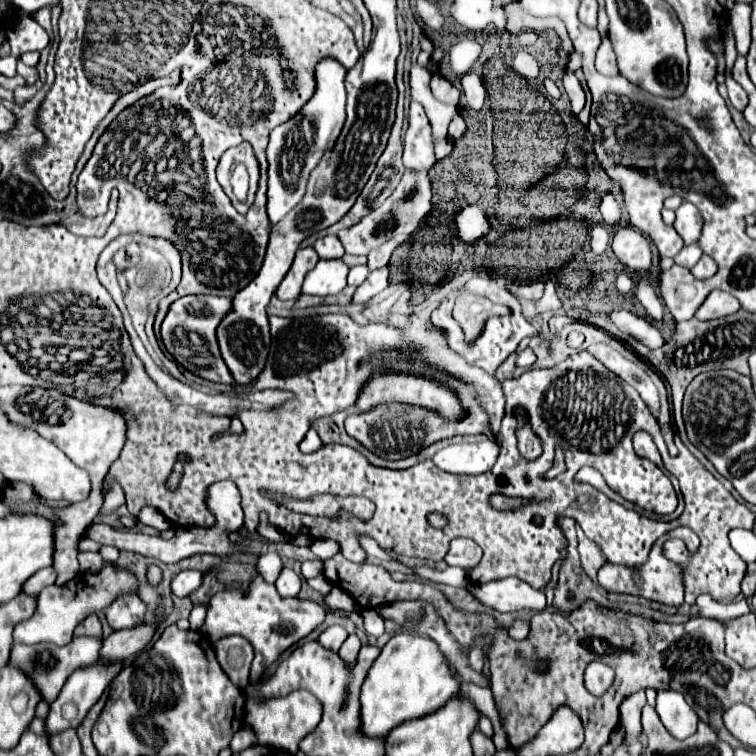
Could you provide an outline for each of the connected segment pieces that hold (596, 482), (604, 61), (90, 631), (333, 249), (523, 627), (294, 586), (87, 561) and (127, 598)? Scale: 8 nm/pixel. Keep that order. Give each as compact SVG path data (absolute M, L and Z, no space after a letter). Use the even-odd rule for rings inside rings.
M583 467L583 469L577 473L577 483L587 483L587 485L595 487L597 491L605 493L607 497L611 497L613 501L619 499L619 495L613 493L613 491L607 487L607 483L605 483L605 479L601 477L601 473L599 473L597 469L593 469L593 467Z
M603 37L599 49L597 49L597 59L595 59L595 67L599 73L603 75L617 75L617 65L615 65L615 53L613 53L613 45L609 41L609 37Z
M89 615L81 625L77 625L75 637L95 637L95 639L101 639L103 631L101 631L101 621L97 619L97 615Z
M337 235L321 237L321 239L315 241L313 247L315 247L315 251L321 259L339 259L339 257L343 257L343 245L337 239Z
M515 621L513 627L509 629L509 637L515 639L515 641L523 641L529 633L529 625L525 621Z
M283 569L275 587L277 587L279 595L283 595L283 597L297 597L301 591L301 579L291 569Z
M79 553L79 565L81 565L81 571L99 571L103 565L103 559L99 553Z
M123 595L111 603L111 607L105 611L107 623L113 627L113 631L137 627L145 621L147 605L137 595Z

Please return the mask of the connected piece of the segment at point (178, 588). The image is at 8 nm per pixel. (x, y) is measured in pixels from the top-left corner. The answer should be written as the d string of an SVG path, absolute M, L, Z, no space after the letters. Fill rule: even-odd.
M187 569L181 571L173 581L171 581L171 591L177 597L189 597L193 591L197 591L203 585L203 573L197 569Z

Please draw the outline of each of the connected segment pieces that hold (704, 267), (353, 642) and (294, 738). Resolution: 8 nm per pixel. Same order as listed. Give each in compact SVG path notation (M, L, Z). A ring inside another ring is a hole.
M703 255L697 265L691 269L691 273L697 277L697 279L709 279L717 273L717 263L709 257L709 255Z
M351 633L351 635L343 641L343 645L341 645L341 649L339 649L339 655L341 655L345 661L353 663L355 657L357 657L357 653L359 653L359 647L361 647L359 637L357 637L355 633Z
M305 690L294 691L281 699L263 699L247 693L245 713L247 713L247 723L257 735L257 743L279 747L295 755L299 741L305 735L309 735L309 731L313 731L321 721L321 703Z

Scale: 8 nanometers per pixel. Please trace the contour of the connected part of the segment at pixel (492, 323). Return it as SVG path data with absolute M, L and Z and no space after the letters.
M521 313L491 317L487 321L483 335L479 337L479 341L475 341L475 345L463 343L461 329L457 327L457 323L453 319L447 319L447 325L445 325L447 343L455 351L459 351L463 357L467 357L471 363L479 365L483 371L493 373L511 353L515 352L521 341L517 338L517 329L519 329L517 315L521 315Z

